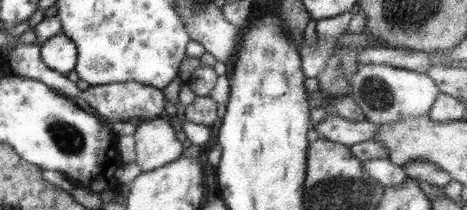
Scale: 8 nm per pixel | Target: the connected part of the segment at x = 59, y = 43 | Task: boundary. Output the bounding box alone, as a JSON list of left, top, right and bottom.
[40,33,77,74]

